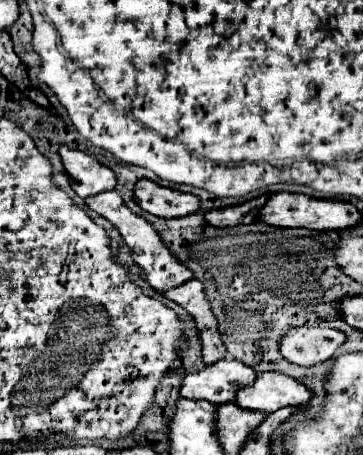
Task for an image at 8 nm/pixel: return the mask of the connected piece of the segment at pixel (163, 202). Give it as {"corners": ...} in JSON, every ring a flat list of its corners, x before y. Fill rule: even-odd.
{"corners":[[142,178,134,184,134,202,142,210,146,210,154,216,160,216,160,218,188,216,188,214,196,212,198,204,200,204,200,200,192,194,162,188,146,178]]}

